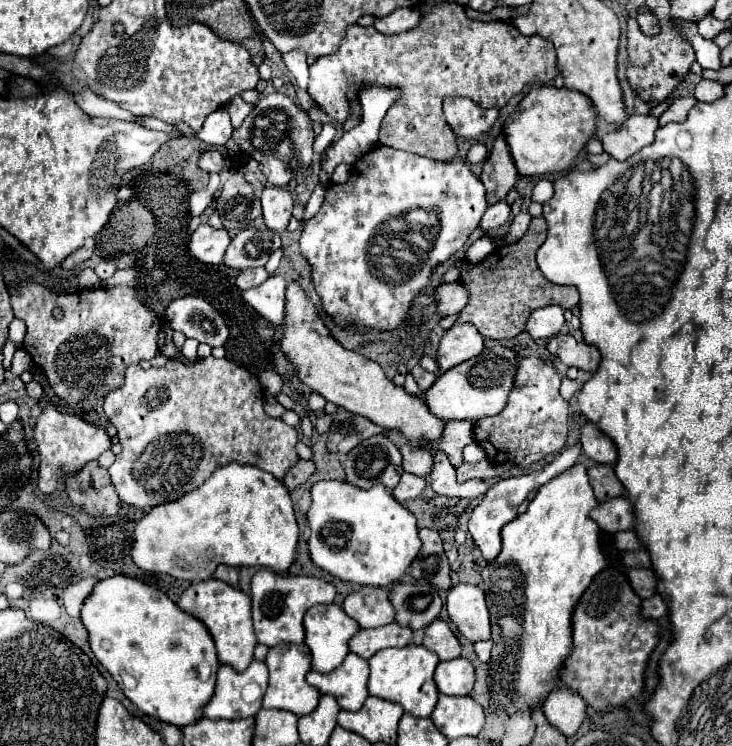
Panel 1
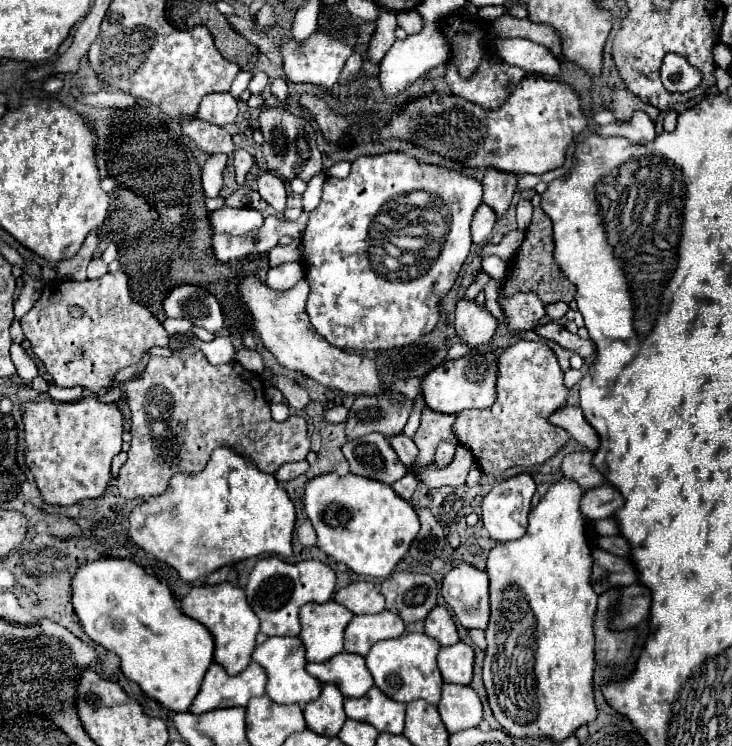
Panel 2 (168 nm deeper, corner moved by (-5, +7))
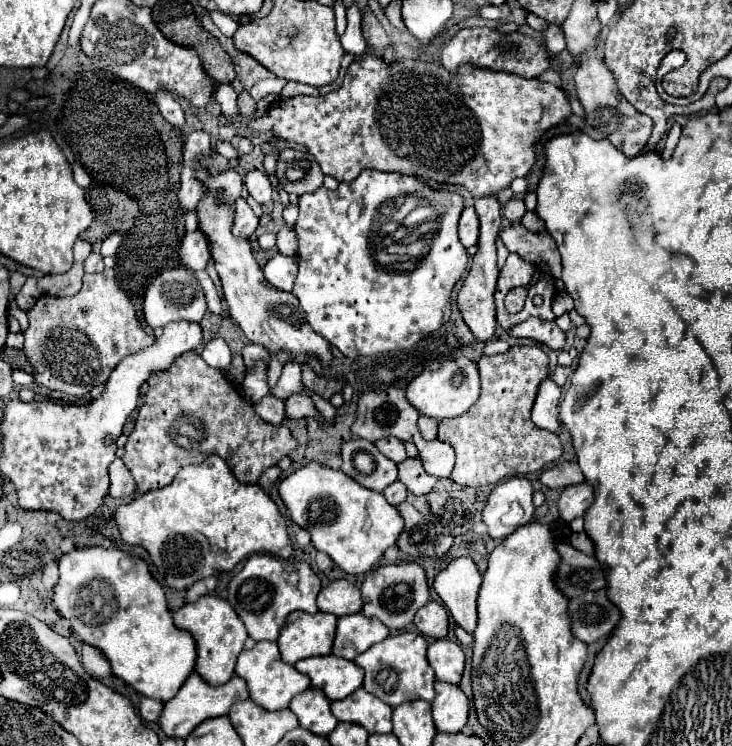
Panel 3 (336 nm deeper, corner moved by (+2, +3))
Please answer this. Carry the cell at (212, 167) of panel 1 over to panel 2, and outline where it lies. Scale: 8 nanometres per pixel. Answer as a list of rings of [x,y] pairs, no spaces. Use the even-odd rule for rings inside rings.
[[[190,116],[190,118],[192,120],[184,118],[182,134],[188,136],[190,140],[194,140],[204,150],[204,154],[232,154],[234,152],[232,136],[224,128],[208,124],[194,116]]]

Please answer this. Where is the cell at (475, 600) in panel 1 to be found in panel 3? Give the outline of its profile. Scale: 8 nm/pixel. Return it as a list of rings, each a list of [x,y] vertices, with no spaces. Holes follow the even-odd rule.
[[[457,558],[449,562],[433,582],[435,592],[451,612],[457,626],[469,634],[477,628],[477,592],[481,574],[471,558]]]

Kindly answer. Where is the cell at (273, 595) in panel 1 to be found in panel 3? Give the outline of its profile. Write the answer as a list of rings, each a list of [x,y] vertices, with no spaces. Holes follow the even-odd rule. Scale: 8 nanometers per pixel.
[[[269,554],[251,556],[243,570],[229,582],[229,602],[243,620],[249,636],[253,640],[277,640],[285,618],[293,610],[305,610],[315,614],[319,608],[315,604],[321,590],[321,580],[307,562],[289,562],[273,558]]]

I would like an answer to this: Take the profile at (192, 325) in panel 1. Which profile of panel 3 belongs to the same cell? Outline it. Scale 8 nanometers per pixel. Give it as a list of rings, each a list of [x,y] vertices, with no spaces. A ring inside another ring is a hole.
[[[173,268],[173,270],[161,272],[161,276],[157,276],[157,280],[149,284],[145,292],[145,300],[143,300],[143,312],[151,328],[167,326],[169,322],[177,322],[177,320],[189,320],[199,324],[203,316],[207,314],[207,302],[193,272],[185,268]]]

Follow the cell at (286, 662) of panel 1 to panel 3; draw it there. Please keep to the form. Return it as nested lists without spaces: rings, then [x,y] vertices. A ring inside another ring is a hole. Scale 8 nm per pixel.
[[[257,642],[255,648],[243,650],[239,654],[235,672],[241,678],[247,680],[251,700],[255,704],[259,704],[261,708],[265,708],[265,710],[283,710],[283,708],[287,708],[289,702],[297,694],[303,694],[311,686],[311,680],[305,674],[297,672],[293,666],[289,666],[289,664],[283,662],[277,642]]]

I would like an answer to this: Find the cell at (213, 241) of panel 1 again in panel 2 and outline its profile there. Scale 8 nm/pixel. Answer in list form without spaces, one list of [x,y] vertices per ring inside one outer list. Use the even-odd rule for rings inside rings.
[[[226,206],[212,212],[210,216],[212,220],[212,228],[216,232],[228,232],[228,234],[236,234],[236,236],[246,236],[252,230],[258,230],[260,224],[264,224],[264,216],[258,210],[250,210],[250,208],[232,208]]]

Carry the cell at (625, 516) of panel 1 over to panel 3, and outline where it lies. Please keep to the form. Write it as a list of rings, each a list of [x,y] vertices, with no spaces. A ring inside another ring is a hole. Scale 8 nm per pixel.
[[[589,482],[569,486],[559,498],[559,514],[565,522],[581,518],[593,504],[593,486]]]

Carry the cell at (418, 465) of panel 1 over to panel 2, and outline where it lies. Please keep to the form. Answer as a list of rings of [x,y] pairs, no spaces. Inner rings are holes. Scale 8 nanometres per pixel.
[[[404,434],[392,436],[392,438],[390,438],[390,446],[394,448],[394,452],[398,454],[398,458],[400,458],[402,464],[406,464],[406,466],[410,466],[410,464],[416,460],[416,456],[418,456],[418,448],[416,448],[414,440],[408,438],[408,436],[404,436]]]

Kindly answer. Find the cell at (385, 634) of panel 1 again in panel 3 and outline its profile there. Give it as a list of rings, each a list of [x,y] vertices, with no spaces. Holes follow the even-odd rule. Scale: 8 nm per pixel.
[[[363,614],[341,616],[337,624],[333,654],[345,660],[355,660],[371,644],[383,642],[389,636],[389,628],[377,620]]]

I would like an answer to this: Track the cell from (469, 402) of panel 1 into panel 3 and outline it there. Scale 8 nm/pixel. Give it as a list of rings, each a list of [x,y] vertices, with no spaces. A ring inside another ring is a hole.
[[[467,358],[433,364],[425,368],[417,378],[411,380],[407,386],[407,400],[419,410],[423,416],[431,416],[437,420],[443,418],[455,418],[461,412],[467,412],[481,396],[481,384],[479,384],[479,368],[475,362]]]

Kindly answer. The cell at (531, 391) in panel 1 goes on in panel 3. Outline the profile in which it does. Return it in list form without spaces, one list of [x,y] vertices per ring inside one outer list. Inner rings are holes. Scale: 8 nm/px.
[[[513,346],[505,354],[481,356],[481,398],[469,412],[439,422],[437,438],[451,444],[457,460],[451,480],[465,486],[487,486],[511,476],[539,472],[563,454],[557,434],[537,428],[531,420],[531,408],[539,384],[549,378],[549,360],[539,346]]]

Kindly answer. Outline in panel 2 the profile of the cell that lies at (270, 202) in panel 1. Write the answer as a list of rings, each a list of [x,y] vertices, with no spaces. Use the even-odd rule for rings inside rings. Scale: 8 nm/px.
[[[264,172],[258,176],[256,184],[262,200],[268,202],[276,212],[282,212],[286,208],[286,182],[280,176]]]

